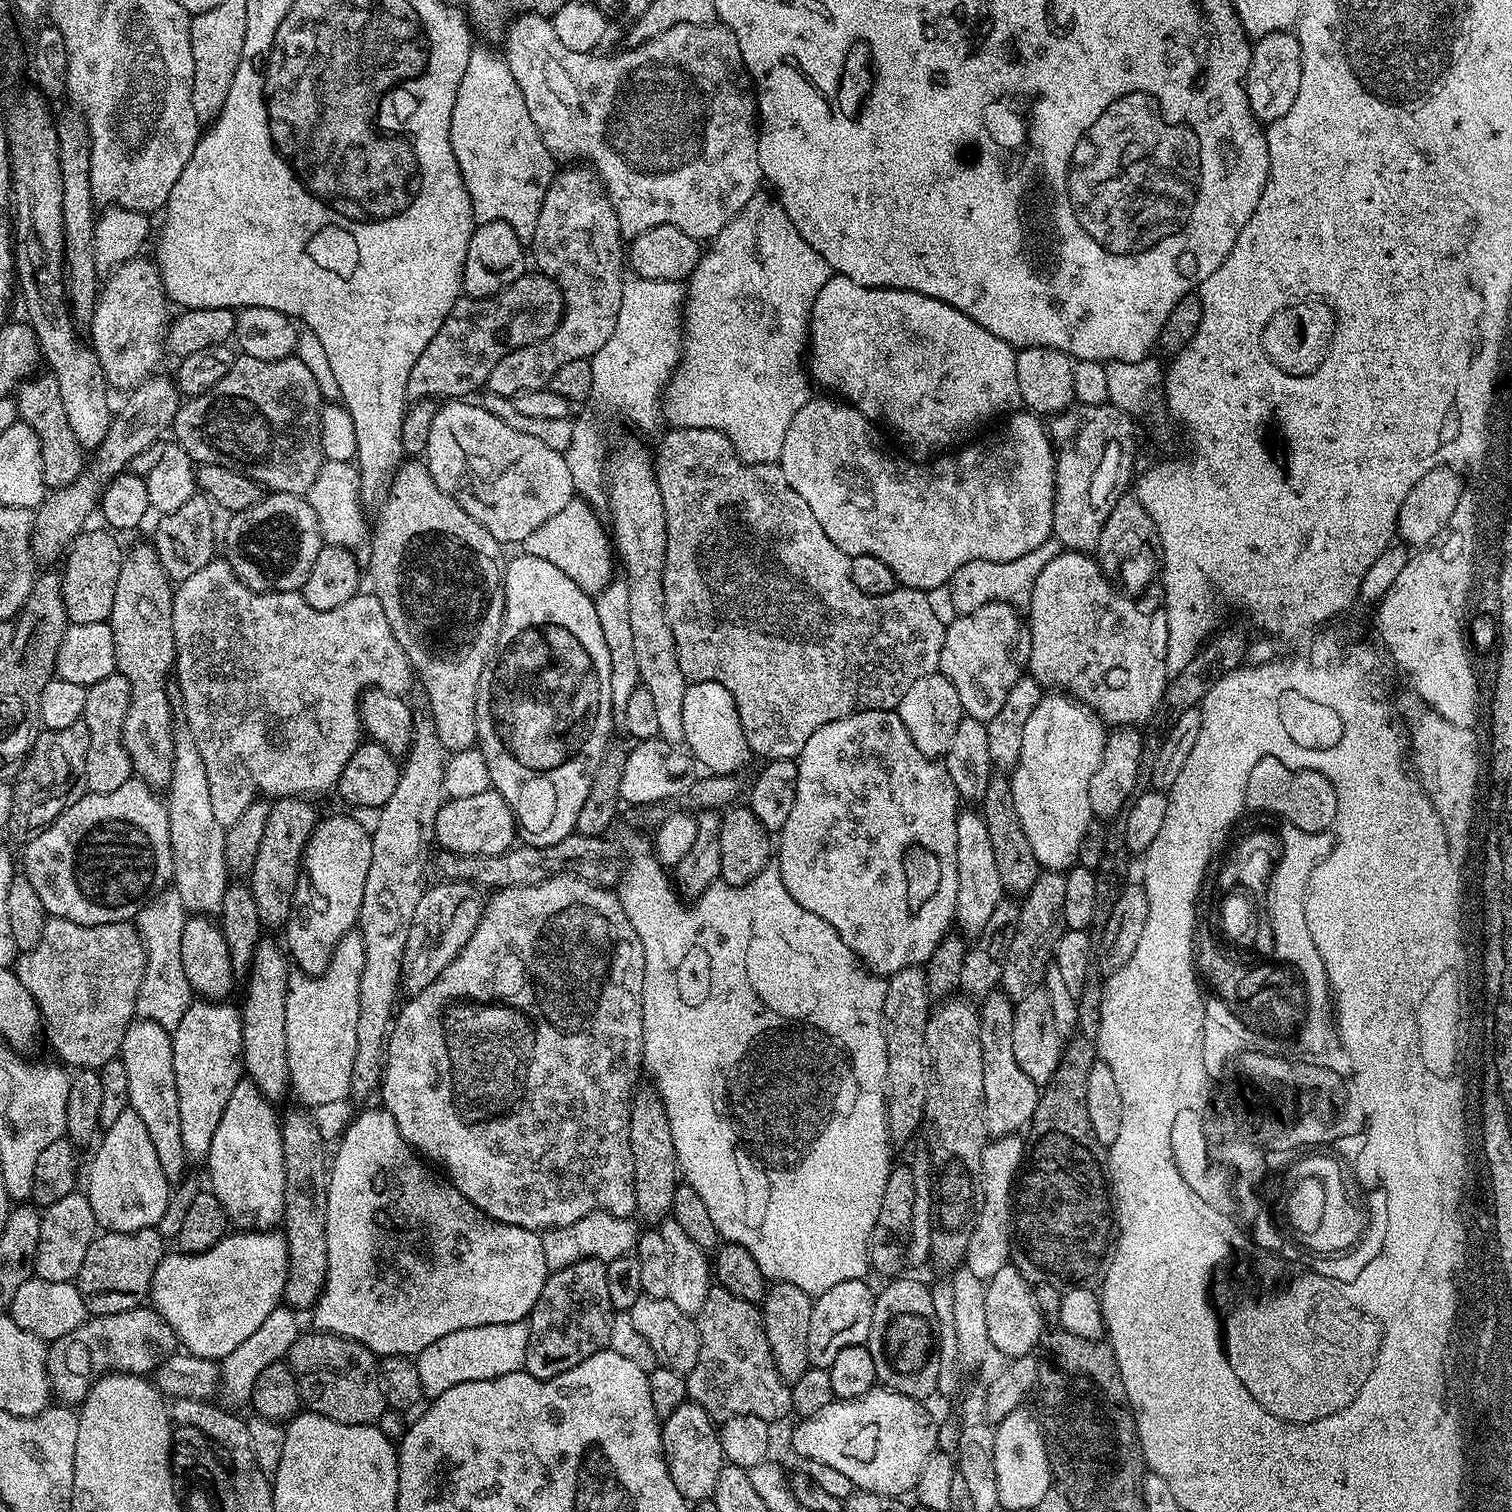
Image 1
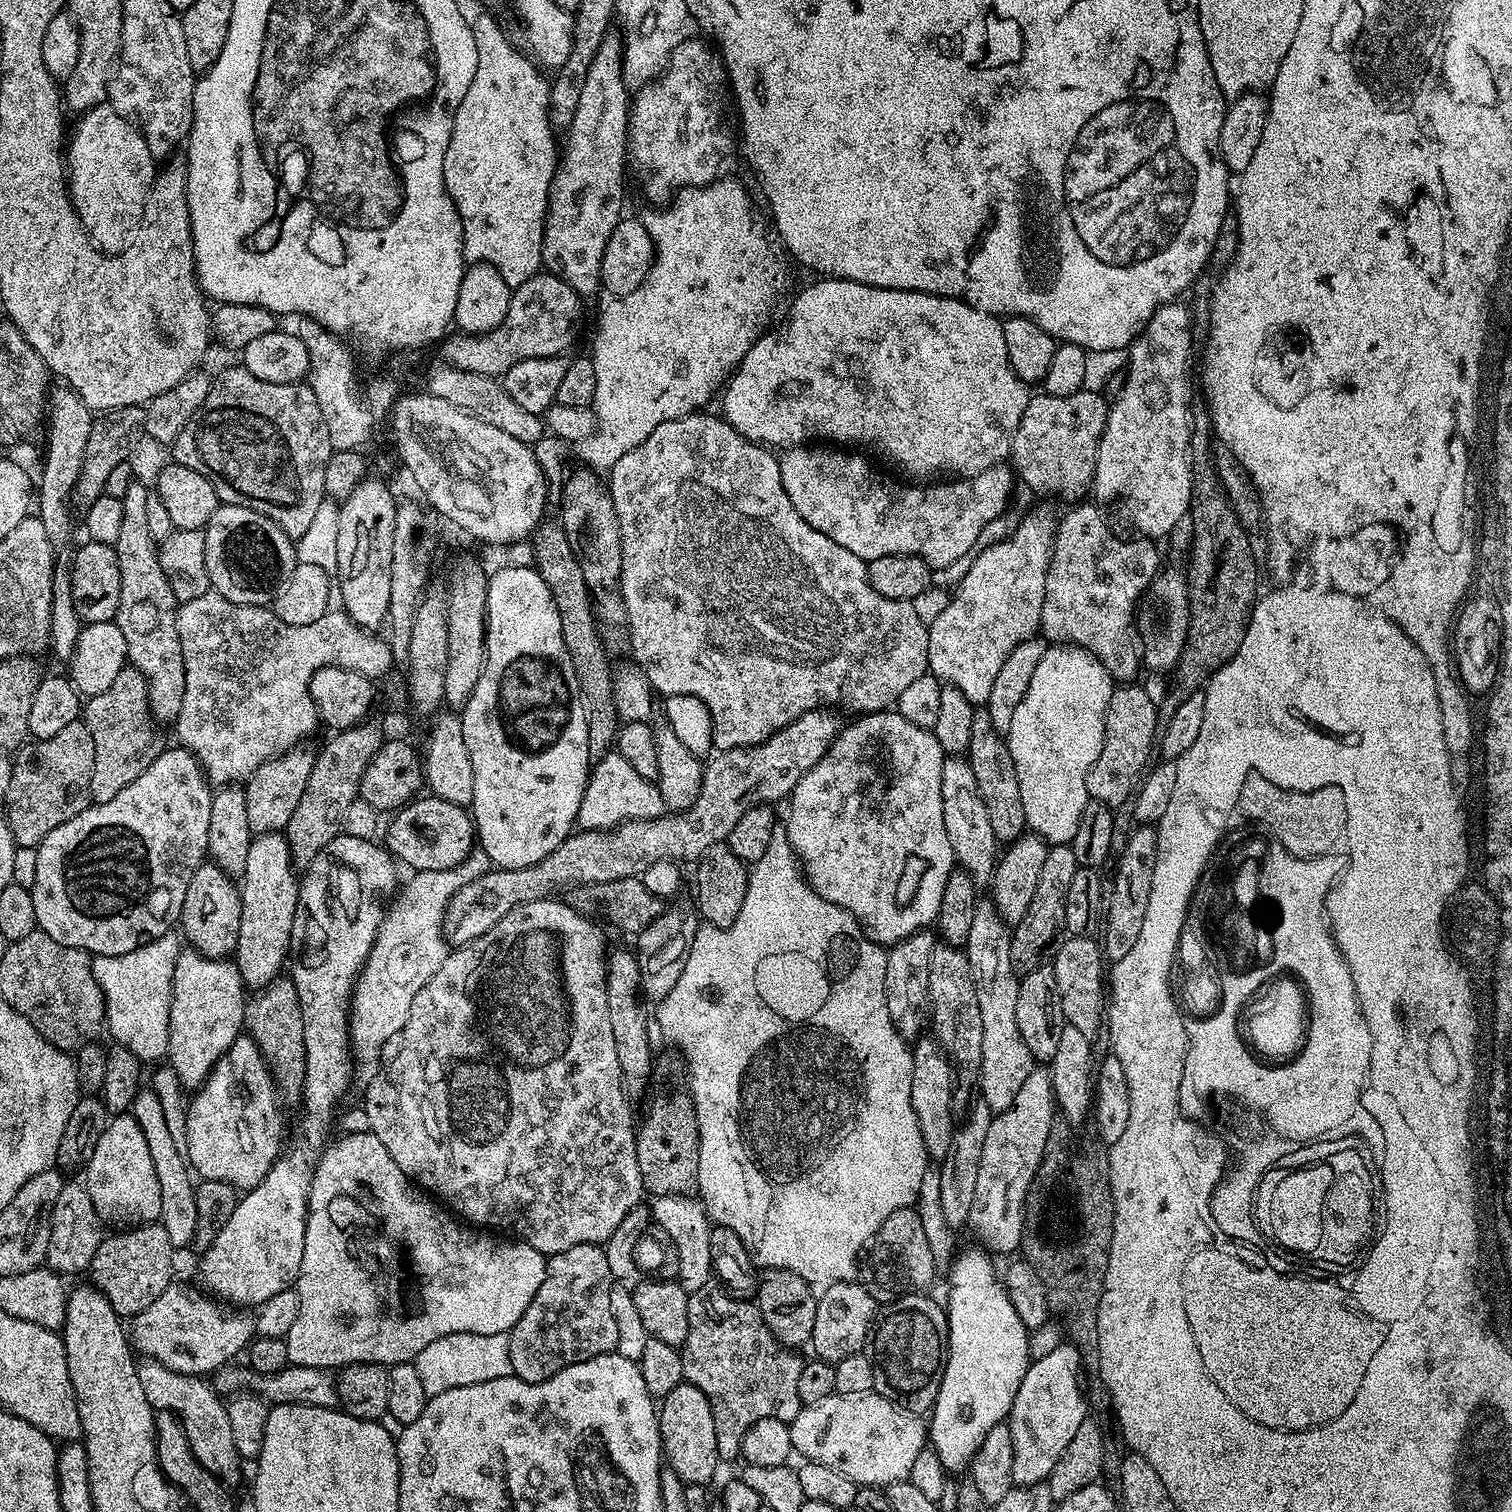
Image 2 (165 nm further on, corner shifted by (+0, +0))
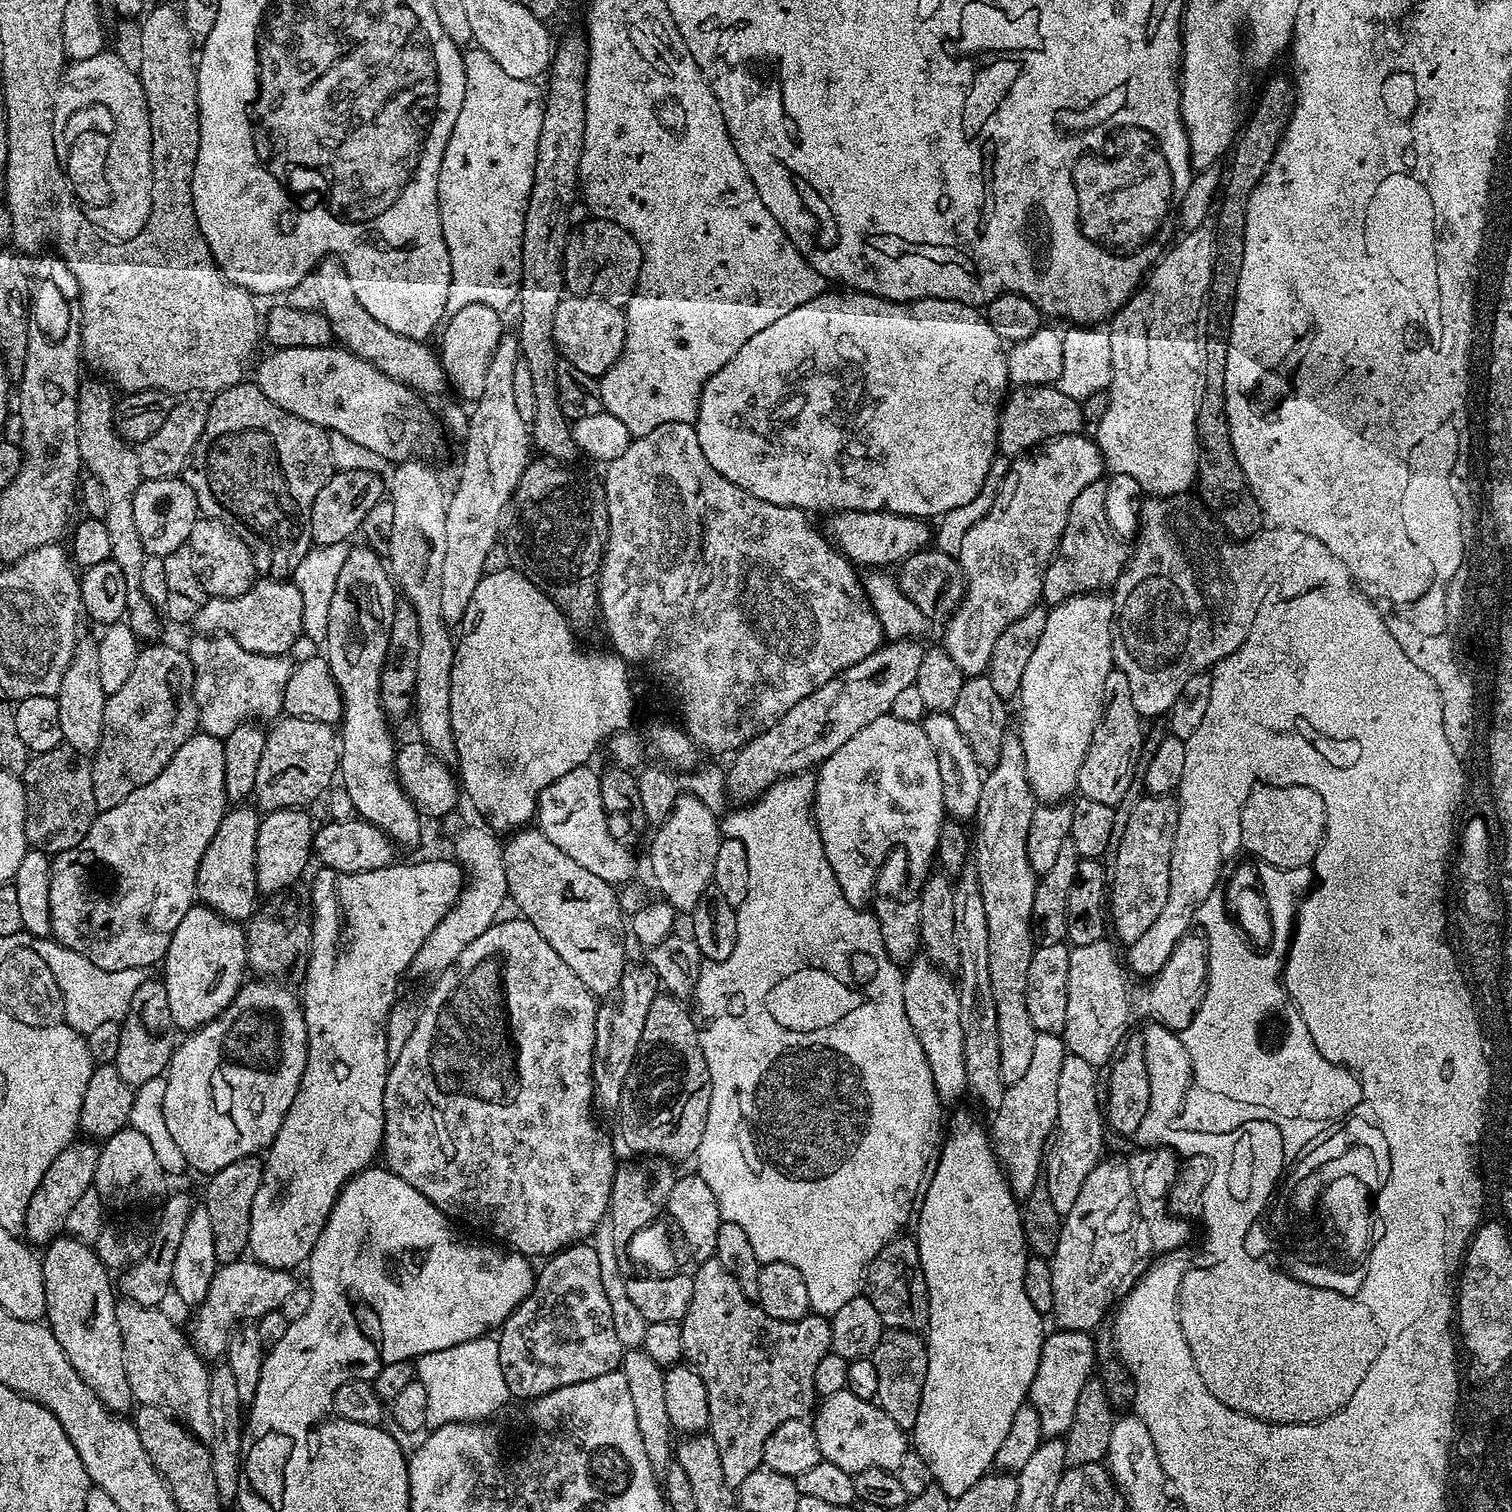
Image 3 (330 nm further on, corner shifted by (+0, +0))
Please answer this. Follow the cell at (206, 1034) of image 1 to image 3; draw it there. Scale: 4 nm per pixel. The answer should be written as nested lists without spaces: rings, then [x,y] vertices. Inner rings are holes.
[[[199,902],[193,903],[192,908],[186,910],[182,922],[178,922],[174,938],[170,938],[170,946],[162,961],[163,968],[162,979],[166,986],[166,1002],[170,1006],[170,1014],[177,1029],[200,1028],[224,1013],[226,1006],[230,1006],[230,1002],[245,983],[244,972],[246,973],[248,968],[248,937],[245,929],[237,921],[227,920],[226,917],[218,915],[213,908],[208,908]]]

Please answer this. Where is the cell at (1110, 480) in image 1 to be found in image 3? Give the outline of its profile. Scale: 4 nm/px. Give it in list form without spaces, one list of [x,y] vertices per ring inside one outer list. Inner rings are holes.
[[[1016,386],[1007,393],[1000,411],[1000,428],[997,430],[997,445],[1001,453],[1015,458],[1029,450],[1039,449],[1057,436],[1071,436],[1085,427],[1081,401],[1070,398],[1057,386]]]

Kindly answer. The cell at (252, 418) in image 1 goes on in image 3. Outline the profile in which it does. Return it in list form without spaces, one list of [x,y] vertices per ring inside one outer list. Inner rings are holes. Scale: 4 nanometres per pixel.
[[[254,382],[230,386],[215,393],[211,400],[212,404],[207,405],[208,417],[202,438],[198,438],[198,446],[188,459],[182,478],[190,490],[194,490],[201,513],[207,519],[240,531],[242,542],[246,542],[261,577],[273,580],[291,577],[298,562],[302,562],[309,548],[313,547],[310,510],[314,498],[318,498],[318,490],[326,486],[334,471],[329,433],[270,402]]]

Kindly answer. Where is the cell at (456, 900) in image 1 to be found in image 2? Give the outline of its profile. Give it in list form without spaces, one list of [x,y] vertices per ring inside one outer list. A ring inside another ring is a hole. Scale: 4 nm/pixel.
[[[815,708],[806,714],[802,714],[797,720],[792,720],[780,732],[766,738],[761,744],[751,744],[745,748],[731,748],[728,752],[720,752],[713,755],[707,761],[704,777],[702,778],[702,790],[698,790],[698,798],[685,812],[674,812],[654,818],[653,820],[628,820],[625,824],[619,824],[617,828],[610,828],[598,832],[586,832],[583,830],[573,831],[571,836],[566,837],[542,862],[525,868],[496,868],[478,878],[474,882],[466,882],[450,898],[450,902],[444,911],[444,938],[452,946],[463,946],[470,943],[474,938],[486,934],[510,910],[514,910],[520,904],[543,900],[551,897],[561,888],[579,886],[581,884],[605,884],[615,880],[625,880],[631,876],[643,877],[645,870],[654,866],[659,860],[684,860],[699,861],[701,856],[710,850],[710,846],[723,844],[727,841],[730,830],[734,830],[738,818],[746,814],[756,804],[775,805],[775,800],[783,801],[791,797],[794,786],[809,772],[813,766],[826,754],[826,750],[832,744],[834,738],[842,727],[842,720],[836,717],[835,711],[827,708]]]

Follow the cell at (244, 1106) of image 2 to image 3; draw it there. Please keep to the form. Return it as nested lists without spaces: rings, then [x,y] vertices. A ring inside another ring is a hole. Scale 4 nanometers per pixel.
[[[256,978],[245,983],[238,990],[238,994],[226,1006],[226,1010],[218,1018],[214,1018],[210,1023],[203,1024],[195,1029],[191,1034],[179,1041],[176,1051],[172,1054],[172,1060],[168,1064],[166,1073],[166,1102],[164,1103],[164,1113],[166,1114],[166,1130],[170,1130],[170,1138],[174,1138],[174,1146],[182,1150],[182,1155],[186,1157],[189,1169],[194,1173],[204,1172],[211,1174],[222,1170],[222,1166],[230,1166],[230,1162],[238,1162],[238,1158],[246,1158],[263,1153],[274,1142],[282,1122],[286,1118],[286,1110],[290,1110],[290,1102],[294,1102],[294,1094],[298,1094],[302,1074],[306,1066],[308,1057],[308,1027],[304,1021],[304,1006],[299,995],[296,996],[285,985],[280,982],[273,982],[267,978]]]

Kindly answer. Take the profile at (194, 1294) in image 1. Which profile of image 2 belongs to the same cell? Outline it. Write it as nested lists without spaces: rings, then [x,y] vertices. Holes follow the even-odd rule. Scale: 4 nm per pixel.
[[[343,834],[336,836],[330,846],[326,846],[326,850],[322,850],[322,854],[314,858],[314,862],[300,880],[300,901],[292,927],[290,979],[298,990],[298,1002],[302,1002],[304,1019],[304,1117],[300,1120],[300,1129],[297,1130],[292,1145],[289,1148],[287,1145],[276,1157],[274,1166],[266,1174],[266,1178],[262,1178],[257,1188],[247,1189],[237,1199],[234,1214],[230,1214],[230,1222],[222,1226],[218,1238],[214,1238],[212,1245],[199,1257],[200,1280],[205,1284],[203,1287],[213,1297],[244,1310],[255,1309],[274,1298],[274,1294],[282,1294],[282,1290],[293,1287],[296,1283],[302,1266],[302,1246],[306,1242],[308,1191],[312,1189],[312,1175],[316,1173],[320,1153],[324,1151],[329,1139],[328,1131],[332,1128],[332,1111],[336,1108],[336,1100],[343,1098],[348,1083],[351,1085],[354,1080],[354,1057],[350,1047],[352,991],[356,989],[356,978],[364,969],[366,958],[374,946],[374,938],[384,920],[386,902],[393,899],[398,888],[397,861],[387,847],[380,845],[379,848],[372,840],[375,839]]]

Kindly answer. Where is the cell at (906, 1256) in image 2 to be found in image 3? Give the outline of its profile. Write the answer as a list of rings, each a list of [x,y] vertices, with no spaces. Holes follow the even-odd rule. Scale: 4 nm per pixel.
[[[901,1234],[891,1240],[868,1263],[863,1287],[874,1310],[882,1318],[885,1329],[901,1328],[907,1332],[923,1333],[928,1326],[928,1291],[922,1274],[918,1246],[911,1235]]]

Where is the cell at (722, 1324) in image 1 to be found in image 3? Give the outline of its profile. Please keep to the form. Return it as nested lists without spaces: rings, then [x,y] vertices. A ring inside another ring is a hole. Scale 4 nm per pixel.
[[[713,1258],[697,1263],[695,1267],[696,1272],[691,1273],[694,1295],[680,1324],[683,1359],[706,1386],[706,1398],[710,1398],[707,1431],[714,1438],[714,1446],[718,1446],[722,1475],[736,1490],[752,1471],[763,1465],[766,1438],[770,1438],[782,1422],[805,1419],[813,1411],[818,1400],[814,1390],[814,1369],[831,1349],[832,1326],[829,1317],[815,1314],[800,1320],[770,1318],[750,1296],[748,1301],[745,1285],[730,1274],[722,1262]]]

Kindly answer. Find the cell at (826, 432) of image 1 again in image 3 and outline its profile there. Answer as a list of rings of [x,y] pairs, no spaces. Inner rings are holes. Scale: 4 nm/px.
[[[890,511],[882,512],[838,512],[831,517],[831,539],[838,545],[839,551],[853,565],[876,564],[872,566],[895,565],[897,562],[913,556],[914,553],[929,547],[934,532],[927,519],[903,516]]]

